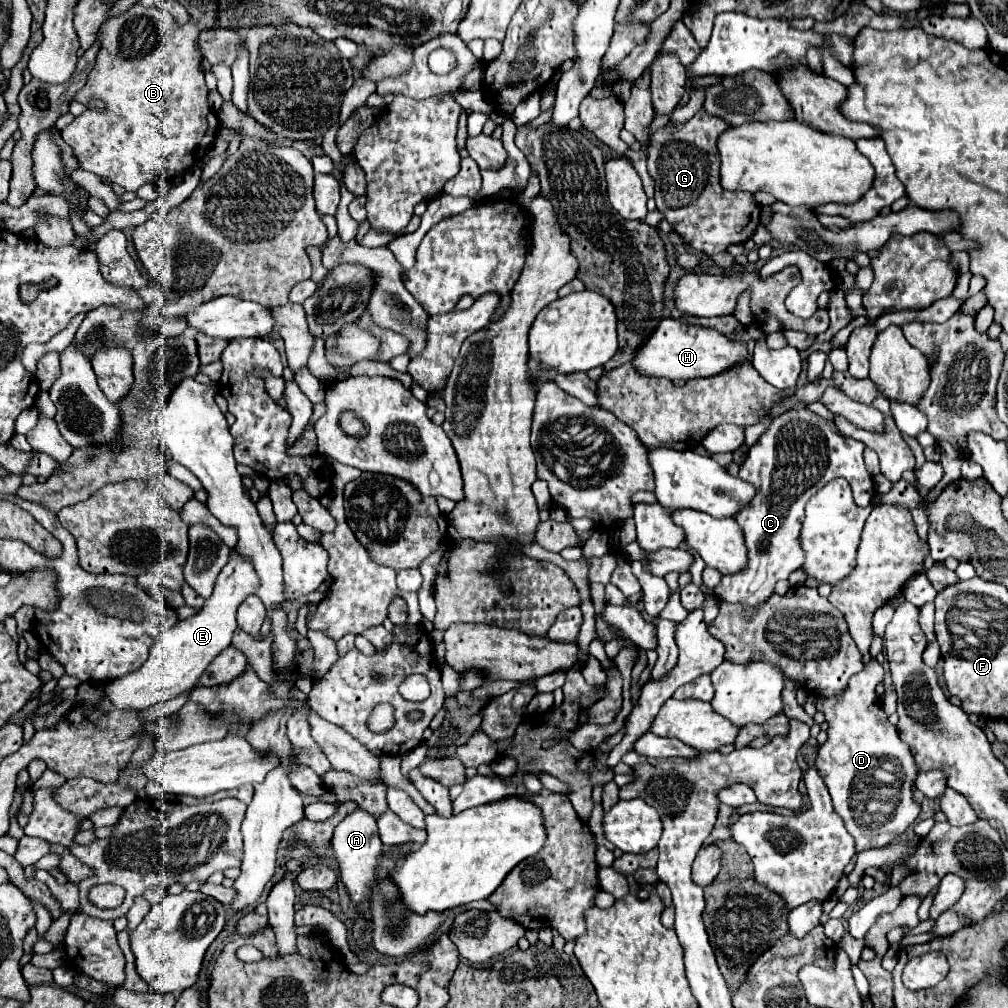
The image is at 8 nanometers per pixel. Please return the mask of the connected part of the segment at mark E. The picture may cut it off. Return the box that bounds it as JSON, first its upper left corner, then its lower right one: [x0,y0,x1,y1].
[105,550,259,710]

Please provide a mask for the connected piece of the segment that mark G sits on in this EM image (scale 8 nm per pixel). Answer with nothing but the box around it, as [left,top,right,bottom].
[647,110,761,256]

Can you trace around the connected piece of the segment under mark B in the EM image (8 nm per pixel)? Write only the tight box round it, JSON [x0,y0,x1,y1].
[61,4,219,192]

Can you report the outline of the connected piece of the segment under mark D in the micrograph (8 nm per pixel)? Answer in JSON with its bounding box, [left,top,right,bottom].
[805,658,921,850]

